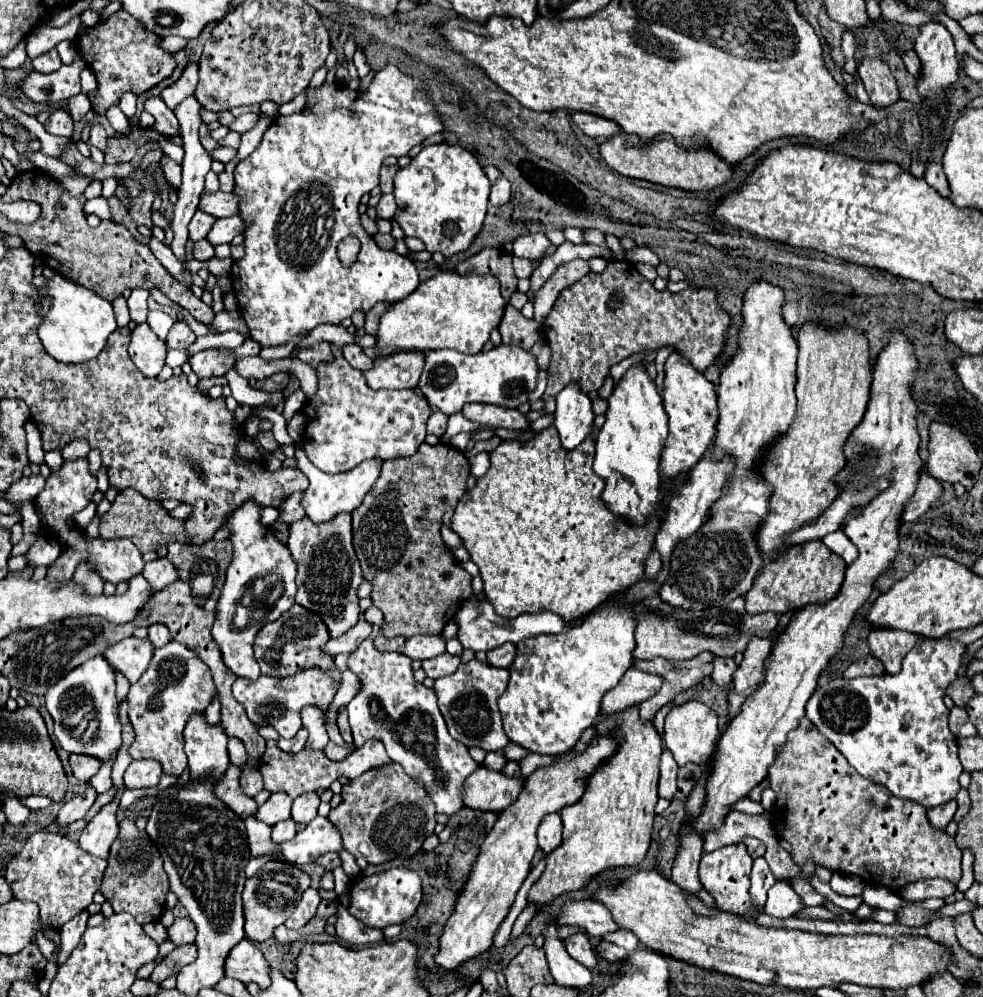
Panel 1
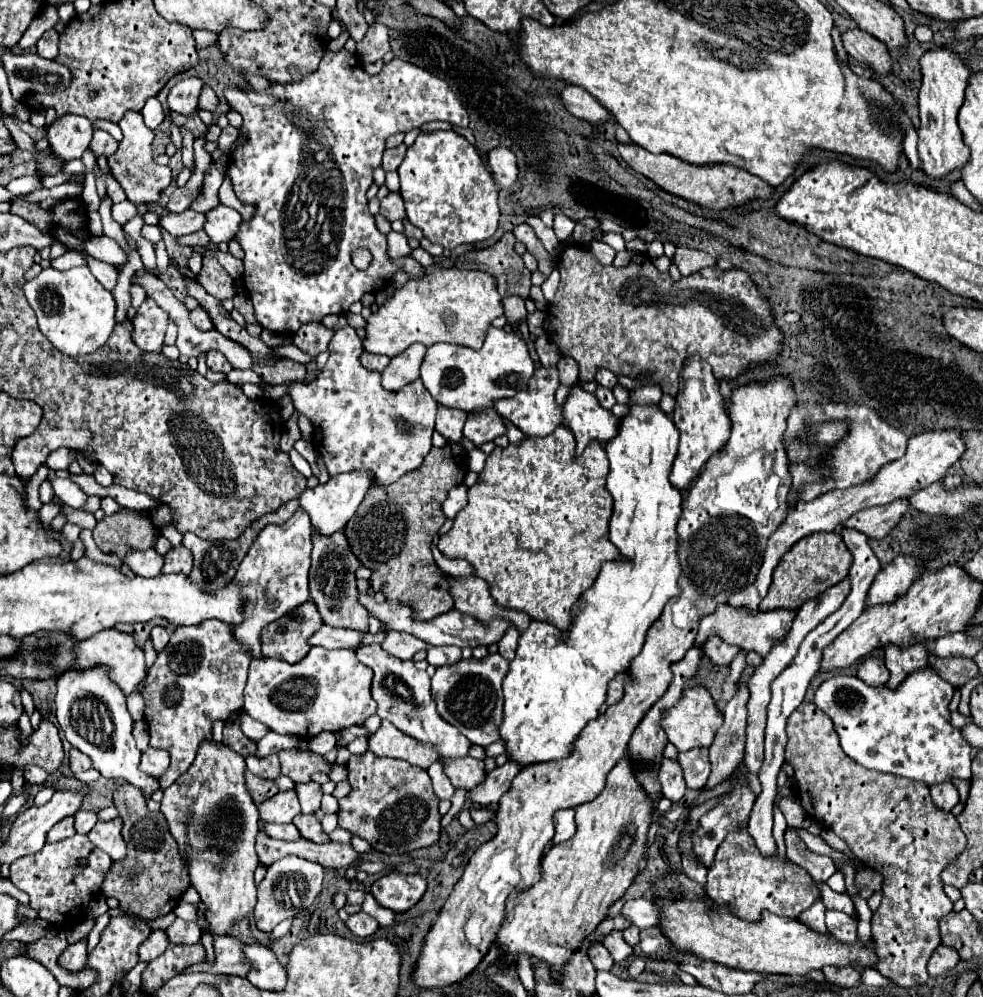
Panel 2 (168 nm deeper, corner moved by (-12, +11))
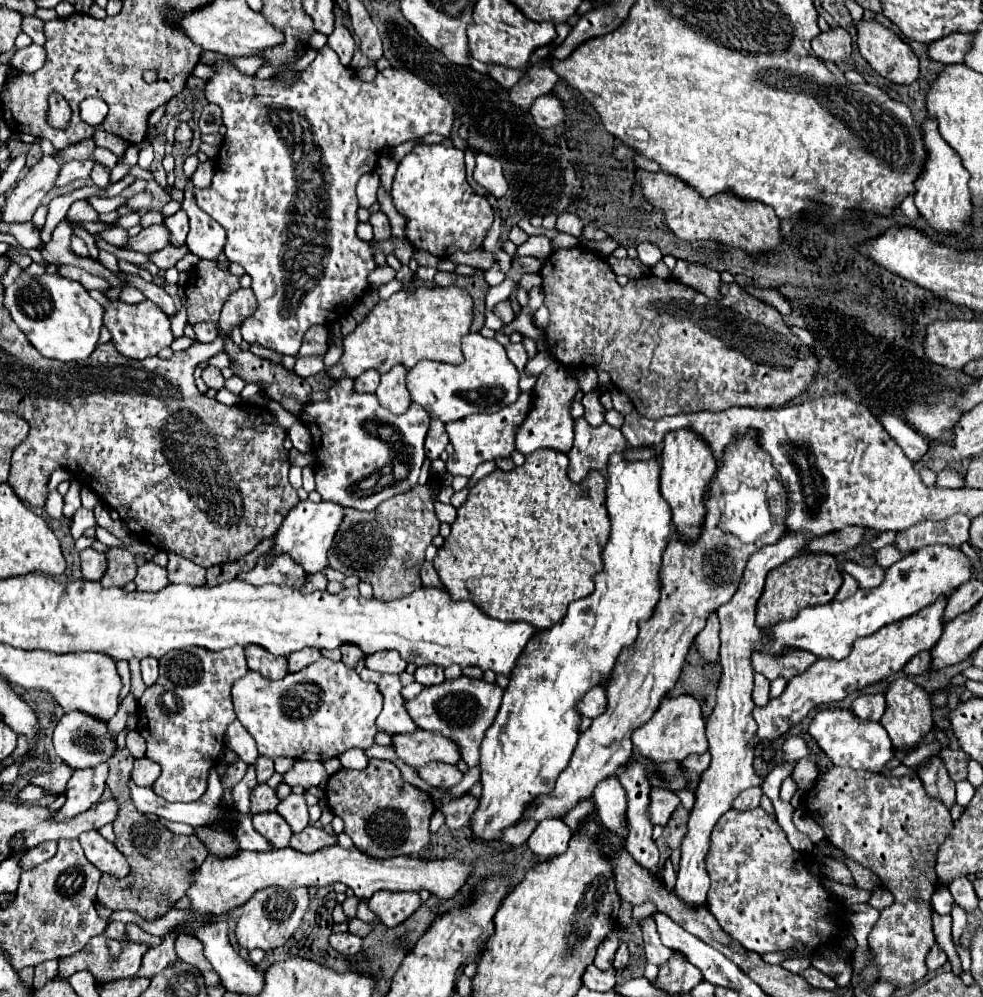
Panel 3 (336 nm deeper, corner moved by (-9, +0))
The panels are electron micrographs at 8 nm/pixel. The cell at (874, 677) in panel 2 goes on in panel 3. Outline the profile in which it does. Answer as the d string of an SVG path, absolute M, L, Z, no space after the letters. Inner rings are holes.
M861 694L853 702L853 714L861 720L875 720L879 722L885 712L885 696L883 694Z

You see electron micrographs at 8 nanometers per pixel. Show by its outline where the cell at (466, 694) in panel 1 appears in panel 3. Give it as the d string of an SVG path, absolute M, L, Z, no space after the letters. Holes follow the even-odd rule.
M461 676L457 680L443 682L439 686L423 688L419 696L405 702L405 710L409 710L409 716L413 718L413 722L417 722L419 728L429 732L441 732L445 738L457 742L465 764L473 768L479 764L481 740L495 720L495 714L501 706L501 698L503 690L497 684Z

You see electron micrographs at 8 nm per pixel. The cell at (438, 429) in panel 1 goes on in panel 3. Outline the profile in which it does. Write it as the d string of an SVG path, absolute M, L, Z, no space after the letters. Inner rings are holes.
M431 418L431 426L425 438L425 454L429 460L439 458L439 454L445 450L445 446L449 444L447 432L445 432L445 424L437 418Z

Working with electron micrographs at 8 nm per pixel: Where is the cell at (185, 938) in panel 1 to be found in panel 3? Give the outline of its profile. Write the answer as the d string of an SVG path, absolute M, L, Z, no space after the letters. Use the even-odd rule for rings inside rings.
M169 934L163 938L163 942L159 946L153 946L147 950L145 958L143 958L143 964L137 972L137 976L143 976L143 978L153 978L155 974L159 974L165 966L169 966L171 962L177 960L177 954L173 950L173 944L175 944L175 934Z

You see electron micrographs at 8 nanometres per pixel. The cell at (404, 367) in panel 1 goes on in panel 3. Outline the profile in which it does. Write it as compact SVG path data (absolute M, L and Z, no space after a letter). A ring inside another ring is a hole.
M403 366L391 368L387 374L381 374L381 384L375 392L379 404L393 414L403 414L411 406L411 396L405 388L405 374L407 370Z

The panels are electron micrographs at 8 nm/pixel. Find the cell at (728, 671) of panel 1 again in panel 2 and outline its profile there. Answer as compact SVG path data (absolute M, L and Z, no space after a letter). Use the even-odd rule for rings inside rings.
M712 637L706 645L704 645L704 653L706 657L710 657L716 665L728 665L732 663L732 659L740 653L740 647L736 645L728 645L718 637Z

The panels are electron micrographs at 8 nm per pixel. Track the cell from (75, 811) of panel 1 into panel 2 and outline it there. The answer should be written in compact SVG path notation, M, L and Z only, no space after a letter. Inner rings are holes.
M64 817L60 823L56 823L50 831L48 831L48 837L46 841L52 843L52 841L60 841L60 839L66 839L66 837L72 837L76 833L74 829L74 817Z

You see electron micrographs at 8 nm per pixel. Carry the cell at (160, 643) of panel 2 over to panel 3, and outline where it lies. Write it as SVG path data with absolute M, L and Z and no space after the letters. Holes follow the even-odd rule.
M157 658L141 660L141 676L145 686L153 686L153 682L157 682L157 664Z

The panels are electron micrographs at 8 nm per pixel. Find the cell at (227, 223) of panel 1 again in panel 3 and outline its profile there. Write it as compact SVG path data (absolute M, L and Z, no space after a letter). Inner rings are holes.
M191 180L187 182L185 188L185 200L181 204L181 208L187 212L189 222L191 222L191 230L187 234L185 246L189 248L191 254L205 258L205 260L217 260L217 256L223 252L225 246L225 230L219 222L215 222L213 218L209 218L209 214L205 214L201 208L195 206L193 194L191 194Z

